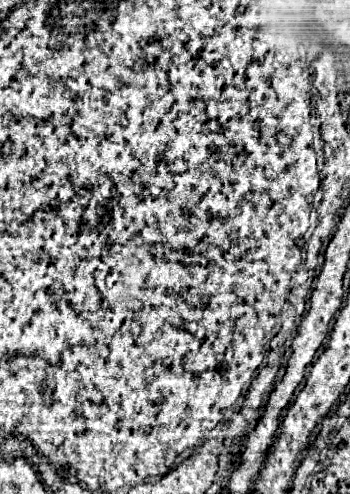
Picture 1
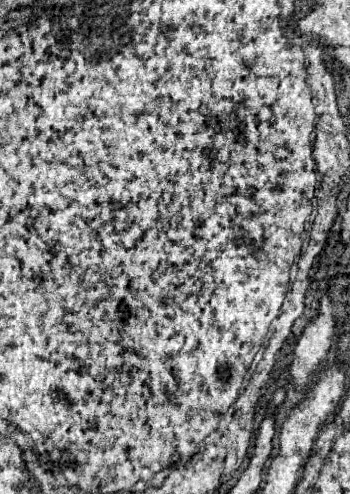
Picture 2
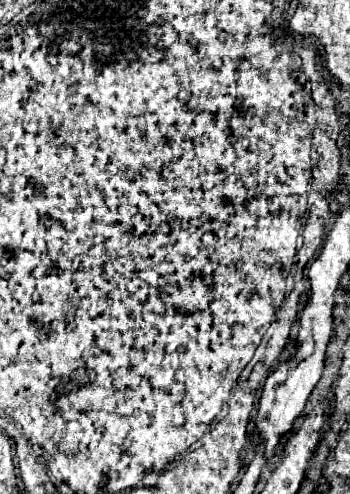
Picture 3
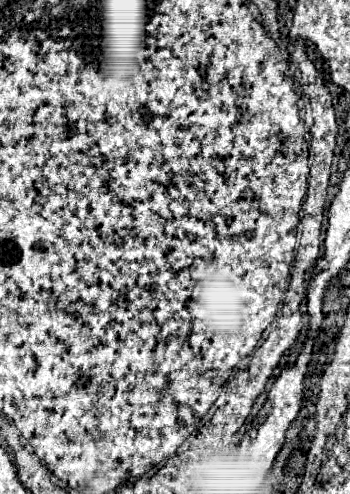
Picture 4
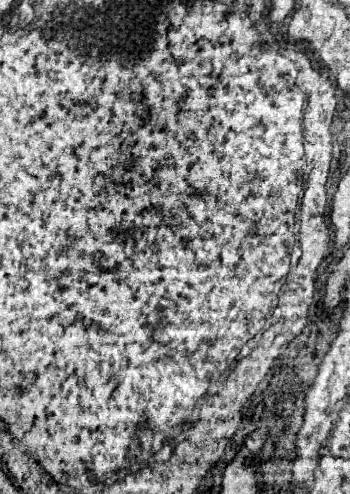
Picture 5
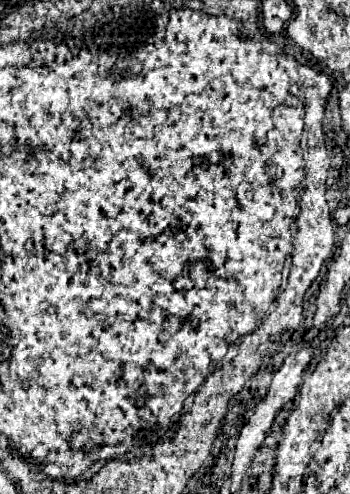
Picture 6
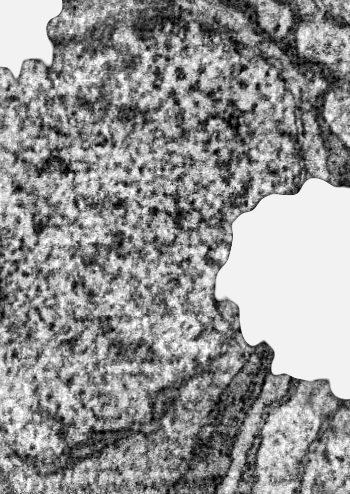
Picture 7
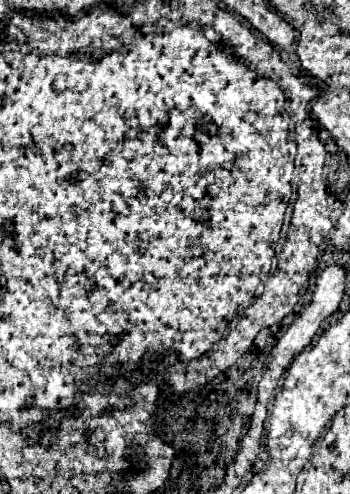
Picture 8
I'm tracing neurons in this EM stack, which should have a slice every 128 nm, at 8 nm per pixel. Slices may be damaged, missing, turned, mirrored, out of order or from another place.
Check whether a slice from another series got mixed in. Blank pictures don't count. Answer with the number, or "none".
none

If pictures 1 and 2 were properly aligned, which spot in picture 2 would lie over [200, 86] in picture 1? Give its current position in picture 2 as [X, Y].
[200, 86]

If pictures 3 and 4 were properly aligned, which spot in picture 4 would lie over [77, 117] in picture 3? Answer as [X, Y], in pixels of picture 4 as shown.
[77, 117]

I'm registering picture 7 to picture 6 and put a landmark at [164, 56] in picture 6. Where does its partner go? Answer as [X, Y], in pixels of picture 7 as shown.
[164, 56]

